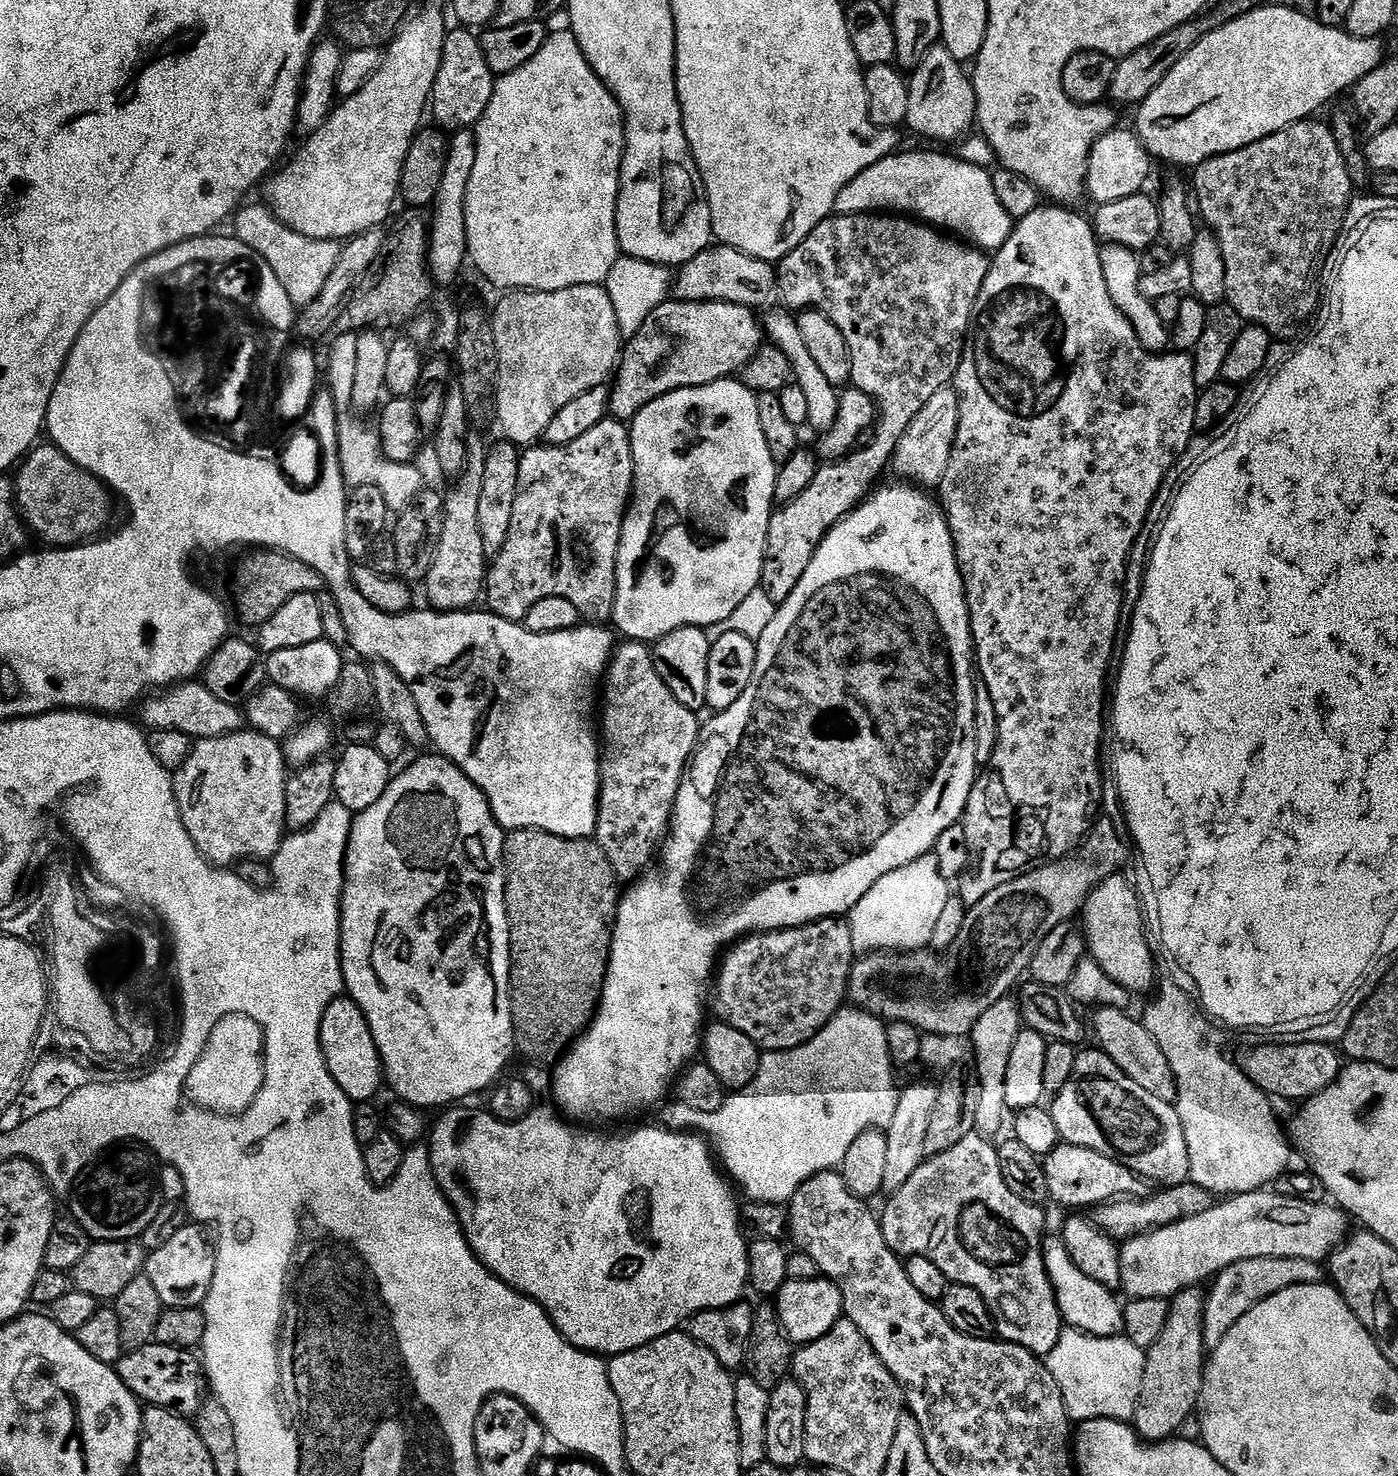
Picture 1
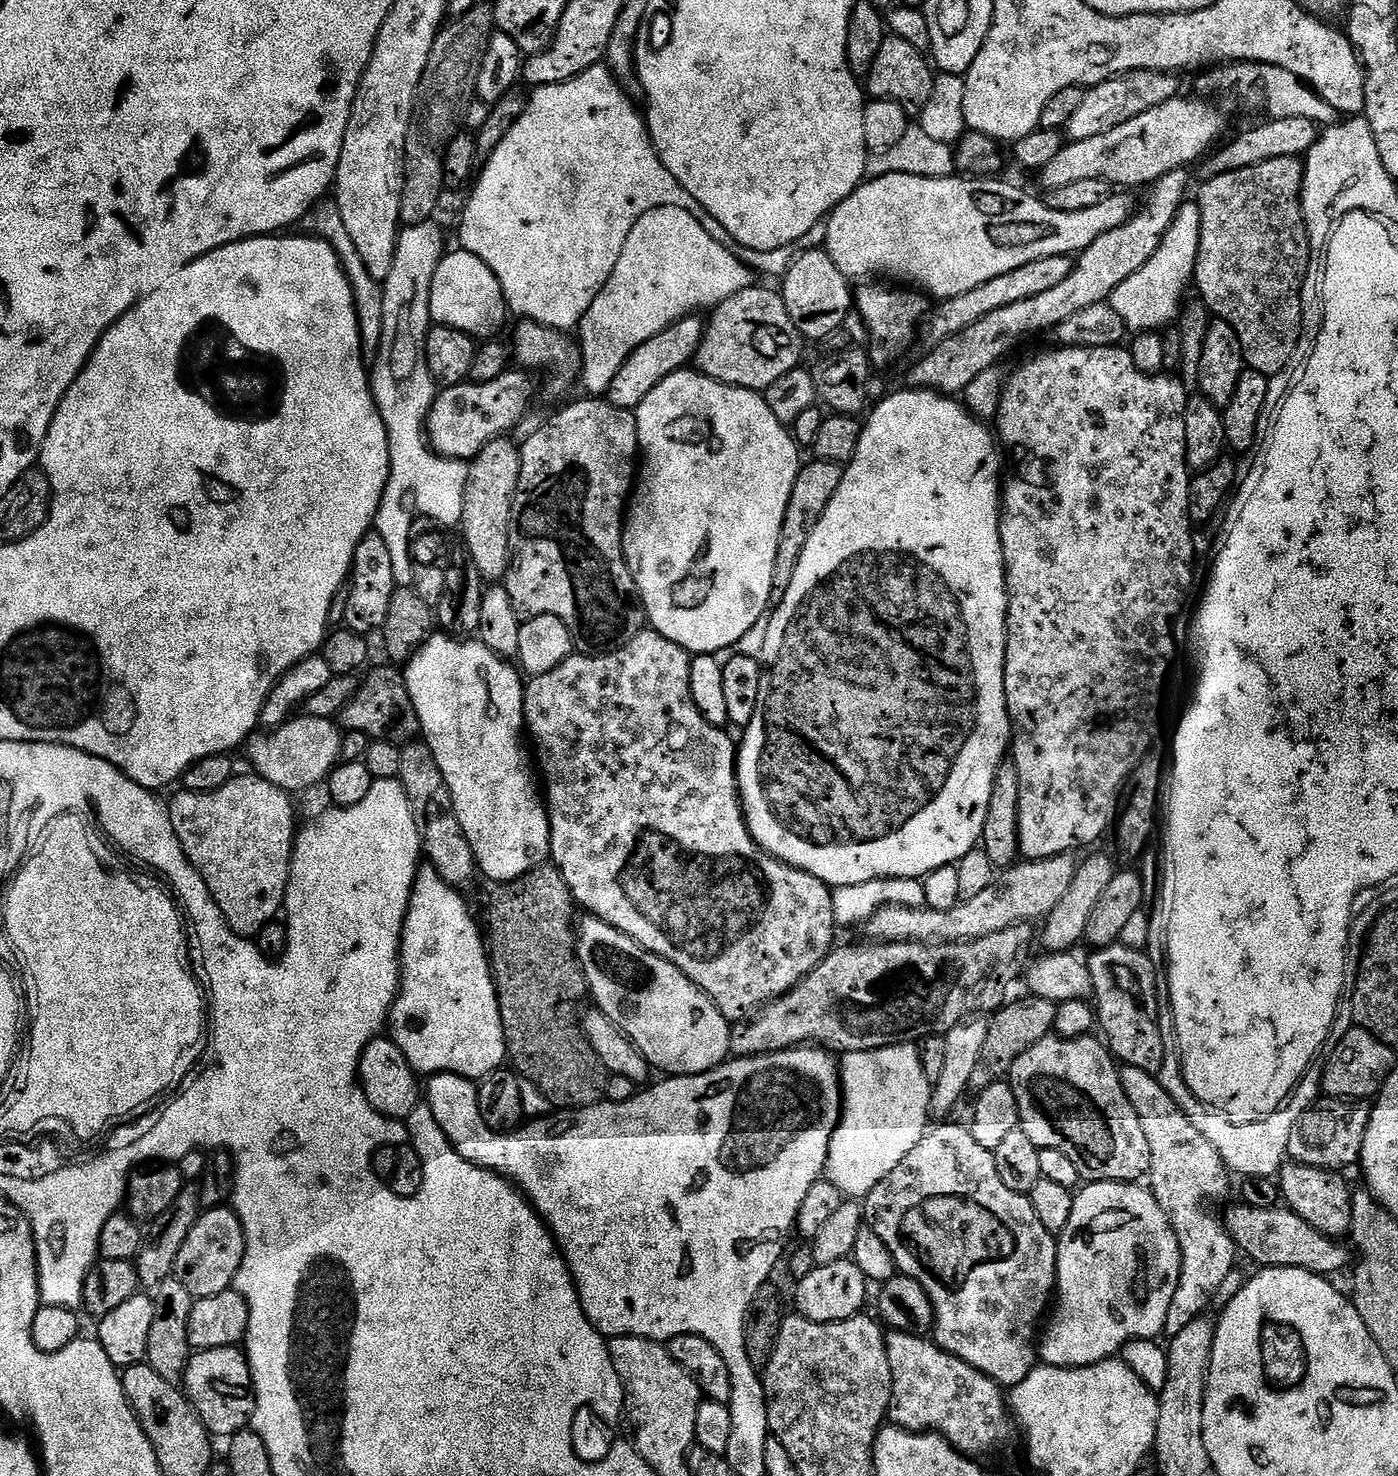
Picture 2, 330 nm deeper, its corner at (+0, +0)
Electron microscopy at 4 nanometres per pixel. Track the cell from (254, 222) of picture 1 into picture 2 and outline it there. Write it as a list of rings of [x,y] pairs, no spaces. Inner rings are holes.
[[[325,198],[304,217],[302,228],[305,233],[311,234],[324,240],[338,254],[340,265],[344,267],[344,272],[348,276],[348,281],[354,294],[356,303],[356,317],[360,327],[360,341],[362,342],[362,354],[365,365],[372,366],[378,358],[380,343],[382,342],[382,302],[384,285],[381,281],[366,270],[366,265],[362,263],[362,254],[358,254],[358,249],[354,246],[354,241],[350,238],[350,233],[346,231],[346,226],[342,223],[342,214],[338,206],[331,199]]]

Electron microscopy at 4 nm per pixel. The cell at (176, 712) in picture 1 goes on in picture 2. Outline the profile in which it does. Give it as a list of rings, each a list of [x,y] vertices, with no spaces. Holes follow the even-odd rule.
[[[300,714],[289,719],[287,724],[275,729],[274,734],[260,735],[253,735],[246,744],[248,760],[252,763],[251,771],[255,775],[261,776],[266,782],[278,786],[283,792],[297,794],[296,792],[304,792],[307,788],[314,787],[315,784],[323,785],[336,769],[336,765],[341,763],[340,751],[344,738],[342,729],[335,719],[323,720]]]

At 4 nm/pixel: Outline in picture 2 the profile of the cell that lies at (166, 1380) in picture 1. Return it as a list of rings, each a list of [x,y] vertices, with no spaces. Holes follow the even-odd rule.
[[[239,1347],[193,1351],[184,1372],[182,1391],[213,1437],[231,1438],[251,1425],[256,1391],[247,1355]]]

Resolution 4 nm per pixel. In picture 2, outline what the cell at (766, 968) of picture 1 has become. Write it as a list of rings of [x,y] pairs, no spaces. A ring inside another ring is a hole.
[[[651,630],[639,632],[633,640],[626,642],[626,646],[605,652],[602,656],[570,655],[554,670],[527,681],[524,722],[531,743],[532,740],[536,743],[534,760],[543,787],[544,784],[548,787],[546,807],[550,822],[550,860],[562,874],[573,900],[585,913],[605,920],[612,928],[638,942],[647,952],[658,954],[678,966],[690,982],[697,984],[711,998],[716,1009],[729,1022],[740,1022],[753,1010],[763,1008],[801,984],[832,951],[832,939],[838,933],[838,925],[834,918],[832,888],[802,870],[775,860],[749,834],[744,807],[740,804],[740,787],[736,784],[737,745],[734,740],[732,744],[725,729],[710,726],[710,722],[702,718],[698,706],[694,706],[694,698],[690,694],[691,665],[692,656],[686,649]]]

